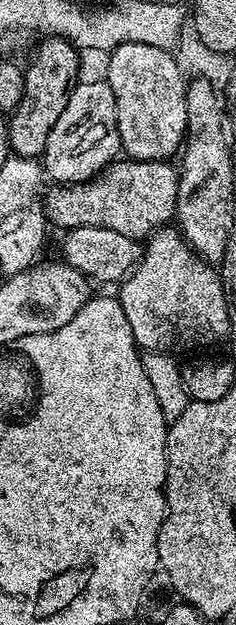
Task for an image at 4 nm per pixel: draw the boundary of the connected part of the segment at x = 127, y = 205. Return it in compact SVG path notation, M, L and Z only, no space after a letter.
M168 160L120 161L113 161L107 169L86 182L53 185L51 187L53 190L49 194L47 191L43 195L45 219L51 225L53 222L54 225L61 226L61 231L64 232L79 226L93 226L94 228L110 228L114 232L122 232L122 236L130 236L137 240L147 239L156 231L165 229L176 216L176 201L178 200L178 186L180 184L177 167Z

